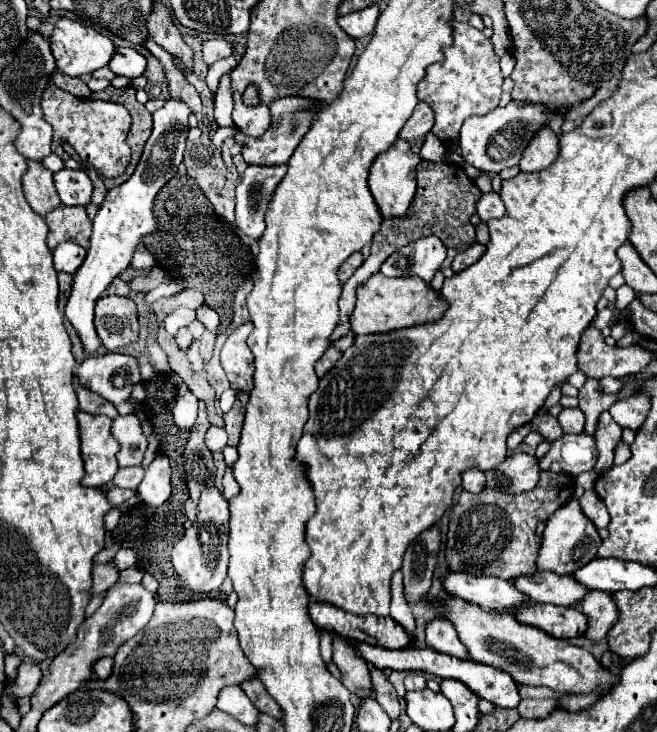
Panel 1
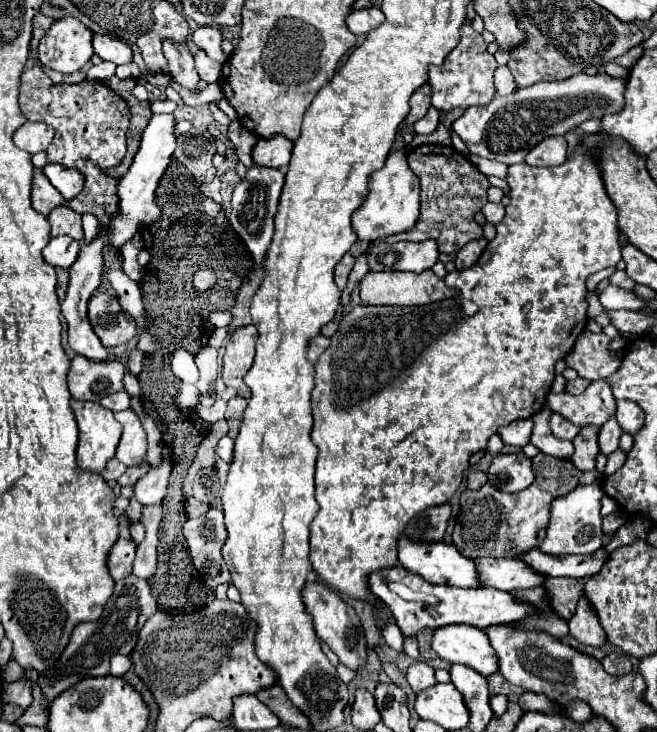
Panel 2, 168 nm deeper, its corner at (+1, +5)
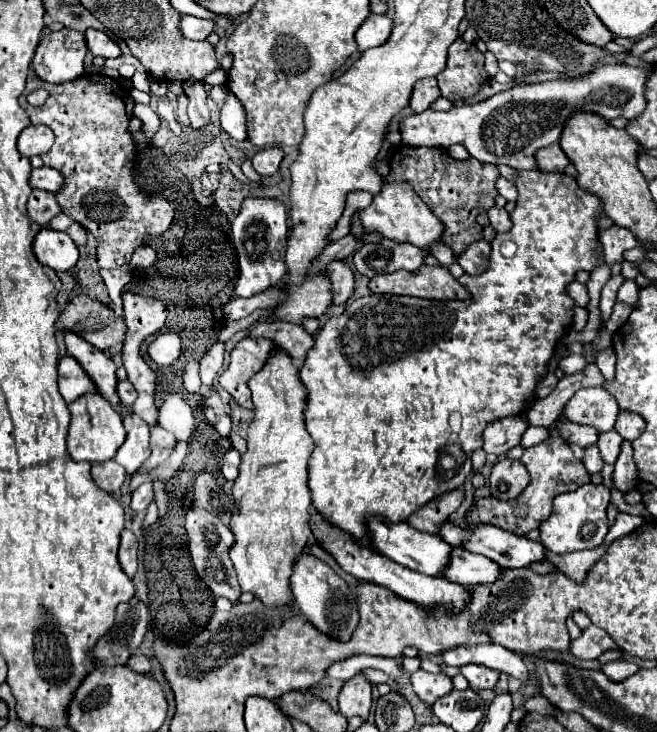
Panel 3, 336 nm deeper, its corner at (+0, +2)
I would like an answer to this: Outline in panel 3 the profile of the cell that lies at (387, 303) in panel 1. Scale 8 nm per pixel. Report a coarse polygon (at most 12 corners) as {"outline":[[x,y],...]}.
{"outline":[[447,267],[379,273],[373,293],[467,299]]}

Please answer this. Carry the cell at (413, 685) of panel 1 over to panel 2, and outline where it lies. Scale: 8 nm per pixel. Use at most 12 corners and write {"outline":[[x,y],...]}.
{"outline":[[416,660],[406,680],[414,692],[434,686],[434,668]]}

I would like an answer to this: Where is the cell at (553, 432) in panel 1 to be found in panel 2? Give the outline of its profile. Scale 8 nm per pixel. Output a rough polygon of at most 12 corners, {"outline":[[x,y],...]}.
{"outline":[[556,414],[550,416],[550,430],[560,440],[574,440],[576,424]]}

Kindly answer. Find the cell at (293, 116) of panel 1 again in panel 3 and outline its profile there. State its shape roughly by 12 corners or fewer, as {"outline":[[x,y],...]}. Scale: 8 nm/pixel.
{"outline":[[261,149],[253,155],[253,169],[267,177],[279,169],[283,151]]}

